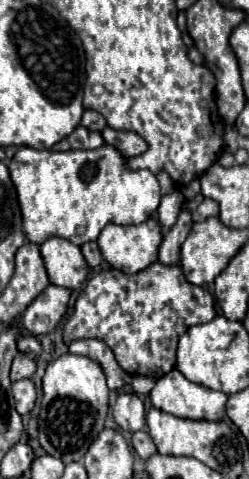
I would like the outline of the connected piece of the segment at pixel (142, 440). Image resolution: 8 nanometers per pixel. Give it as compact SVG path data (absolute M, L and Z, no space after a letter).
M138 430L132 434L132 446L142 460L146 460L148 456L152 456L152 452L156 452L156 444L152 442L152 438L146 430Z

